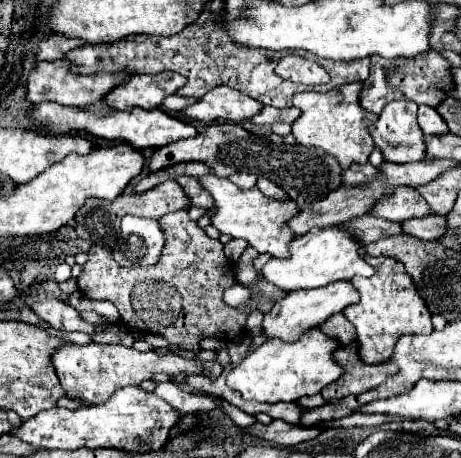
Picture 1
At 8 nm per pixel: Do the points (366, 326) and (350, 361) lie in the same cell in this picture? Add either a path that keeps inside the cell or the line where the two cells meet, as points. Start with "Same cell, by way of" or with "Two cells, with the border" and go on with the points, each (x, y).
Two cells, with the border (356, 342), (359, 342), (360, 345), (360, 356), (362, 356), (362, 358), (368, 364), (380, 365), (381, 363), (386, 363), (387, 361), (392, 360)

